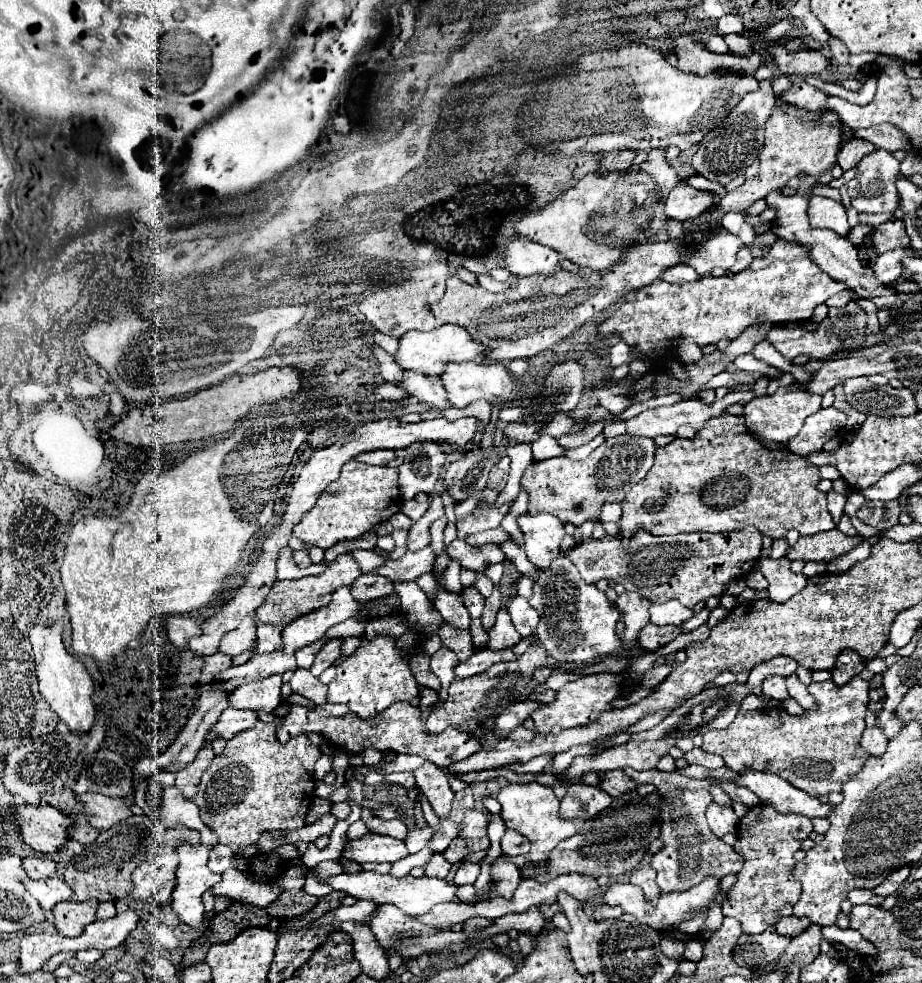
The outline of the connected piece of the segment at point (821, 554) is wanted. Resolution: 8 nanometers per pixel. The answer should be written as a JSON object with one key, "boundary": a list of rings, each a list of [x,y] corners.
{"boundary":[[[831,529],[827,533],[819,533],[813,537],[799,537],[795,547],[789,547],[785,557],[789,561],[819,561],[819,563],[829,563],[831,559],[851,551],[857,543],[863,539],[857,537],[847,537],[839,529]]]}

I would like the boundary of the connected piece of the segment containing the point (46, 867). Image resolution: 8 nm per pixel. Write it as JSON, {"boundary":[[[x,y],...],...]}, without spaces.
{"boundary":[[[25,857],[23,869],[31,879],[47,879],[57,875],[57,863],[49,857]]]}

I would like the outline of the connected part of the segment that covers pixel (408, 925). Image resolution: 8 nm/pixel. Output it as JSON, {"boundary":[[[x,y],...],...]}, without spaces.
{"boundary":[[[381,905],[377,909],[379,909],[379,915],[369,921],[369,927],[371,927],[373,935],[377,937],[377,941],[383,945],[383,949],[387,951],[387,955],[391,951],[395,951],[401,957],[419,957],[425,951],[441,951],[441,949],[451,947],[453,943],[461,943],[467,939],[467,935],[463,931],[441,931],[441,929],[427,927],[427,925],[407,917],[403,911],[399,911],[393,905]]]}

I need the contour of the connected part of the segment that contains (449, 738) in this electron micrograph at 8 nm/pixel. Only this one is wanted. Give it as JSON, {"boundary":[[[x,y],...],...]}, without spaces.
{"boundary":[[[395,703],[387,707],[387,711],[375,715],[375,719],[359,719],[355,713],[345,713],[341,717],[323,717],[303,705],[291,705],[289,713],[285,715],[275,733],[279,743],[287,743],[295,735],[319,733],[325,737],[327,743],[343,749],[349,755],[359,755],[369,747],[381,753],[411,753],[435,763],[441,769],[447,769],[451,763],[463,761],[469,755],[481,751],[479,739],[475,739],[475,735],[465,735],[465,731],[455,731],[455,727],[445,727],[437,735],[425,731],[421,721],[421,709],[411,703]]]}

